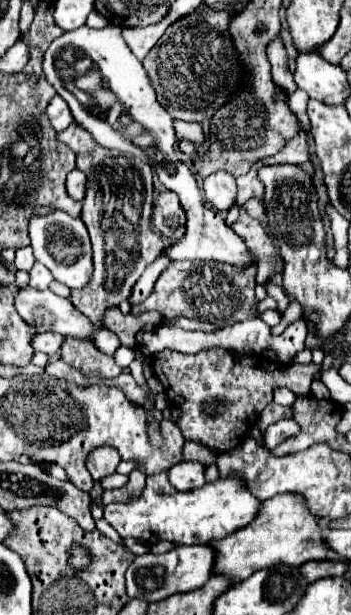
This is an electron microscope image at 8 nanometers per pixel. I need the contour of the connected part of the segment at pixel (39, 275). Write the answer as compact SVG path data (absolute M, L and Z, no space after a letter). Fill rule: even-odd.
M35 262L34 266L30 270L30 282L29 286L38 289L48 289L50 282L53 280L53 276L50 271L41 263Z

